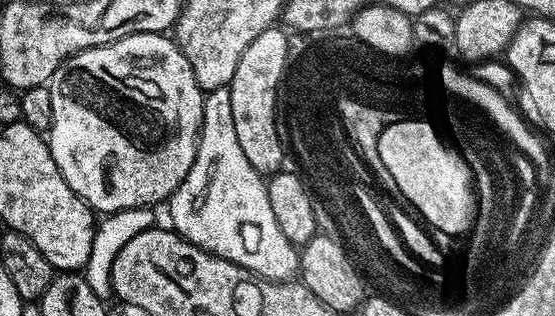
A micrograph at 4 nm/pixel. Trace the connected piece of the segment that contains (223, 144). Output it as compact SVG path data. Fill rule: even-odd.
M227 86L223 88L215 88L214 91L207 93L202 106L202 126L200 127L200 141L198 142L198 150L194 158L194 166L190 166L190 174L186 174L186 178L178 186L176 193L167 201L166 209L168 208L168 216L171 227L185 240L191 244L198 245L202 250L213 252L215 256L226 258L235 264L241 264L246 270L250 270L256 276L261 276L264 280L279 280L288 282L297 275L300 266L300 253L297 245L292 244L287 240L286 235L282 234L282 230L278 226L278 218L276 212L270 210L270 198L268 197L268 186L265 177L254 170L254 166L250 166L250 161L247 160L246 154L242 154L242 146L238 142L238 133L234 130L234 113L230 103L230 90Z

